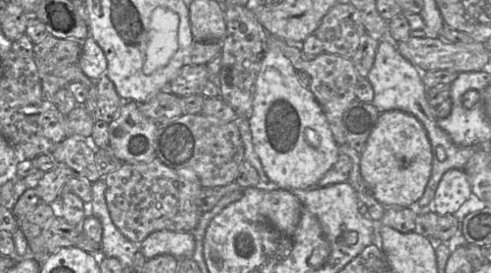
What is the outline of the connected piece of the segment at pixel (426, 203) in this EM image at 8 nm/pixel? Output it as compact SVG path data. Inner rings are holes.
M424 115L423 121L426 125L426 128L424 127L424 129L428 135L428 138L431 144L431 149L432 149L432 170L431 170L431 175L425 187L422 197L420 198L420 200L417 202L417 204L414 207L408 207L408 208L415 208L415 210L418 212L432 210L432 204L433 204L435 192L444 173L450 169L464 170L466 163L468 162L469 158L473 155L475 151L475 147L466 147L466 146L456 145L450 139L448 134L438 126L436 119L427 120Z

